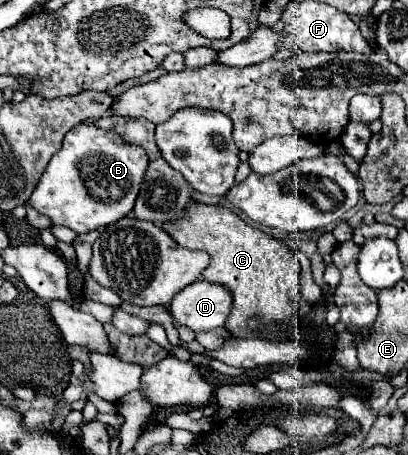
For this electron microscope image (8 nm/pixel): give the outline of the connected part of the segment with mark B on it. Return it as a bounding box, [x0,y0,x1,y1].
[27,124,149,232]

